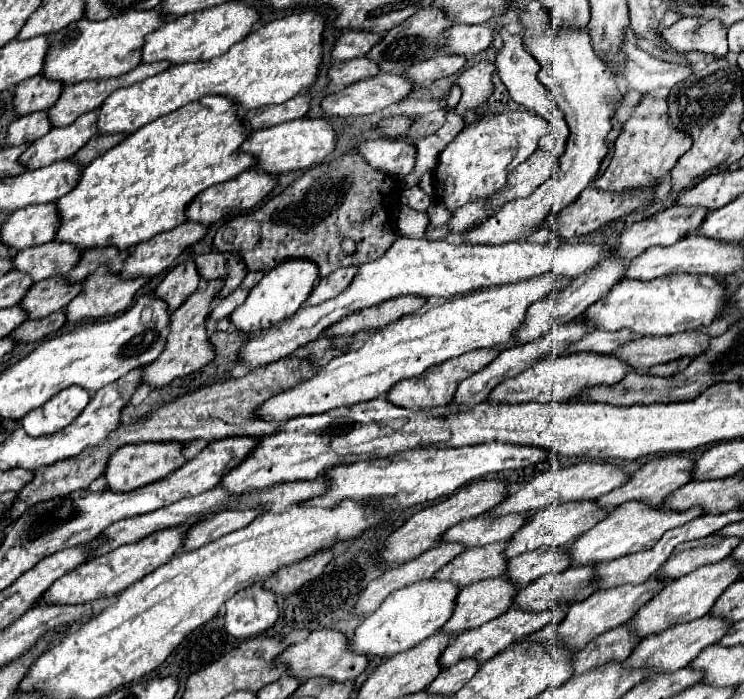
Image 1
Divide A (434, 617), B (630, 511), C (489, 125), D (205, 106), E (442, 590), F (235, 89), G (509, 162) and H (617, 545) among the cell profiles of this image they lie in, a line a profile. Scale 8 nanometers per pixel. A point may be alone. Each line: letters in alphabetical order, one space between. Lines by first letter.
A E
B H
C G
D
F

